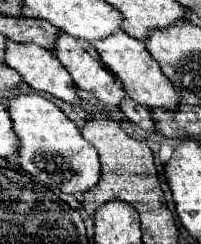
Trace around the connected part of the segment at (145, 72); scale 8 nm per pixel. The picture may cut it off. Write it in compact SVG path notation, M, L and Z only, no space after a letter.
M118 32L102 42L94 42L92 46L98 50L102 64L108 66L108 70L112 70L122 80L128 96L134 98L134 102L138 102L150 110L170 110L170 112L174 112L180 106L180 94L176 92L174 84L170 84L170 80L166 80L164 72L160 70L158 62L150 56L144 42L130 38L126 32Z

